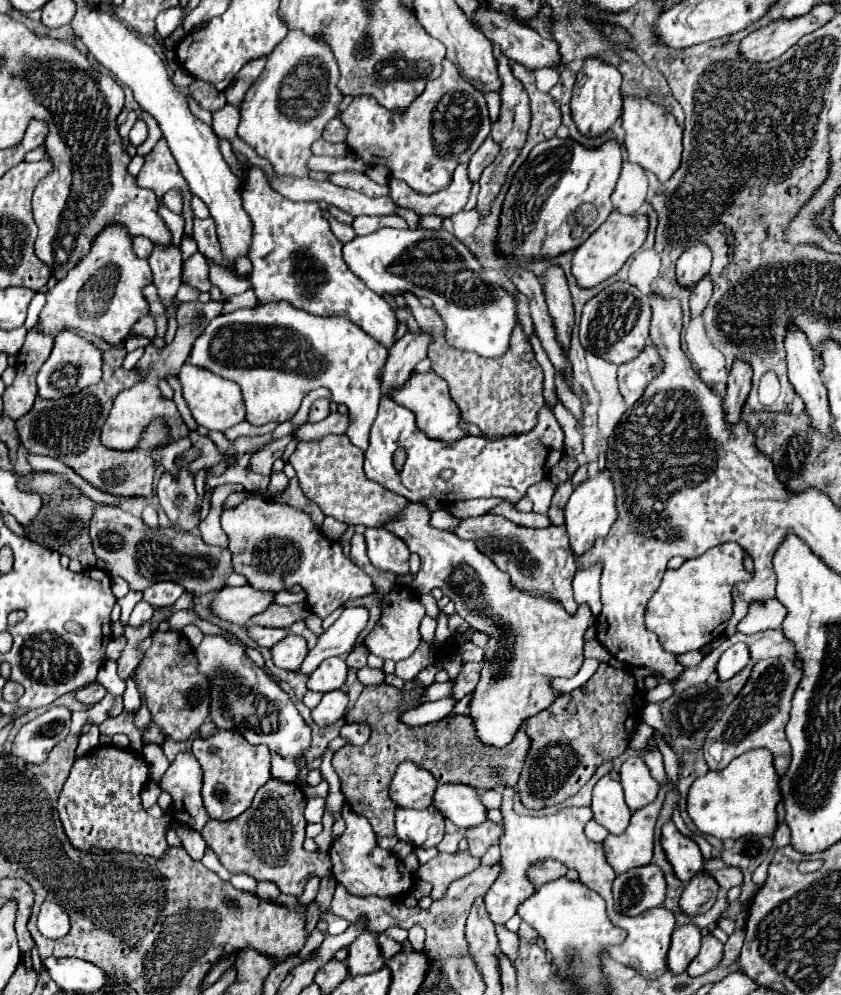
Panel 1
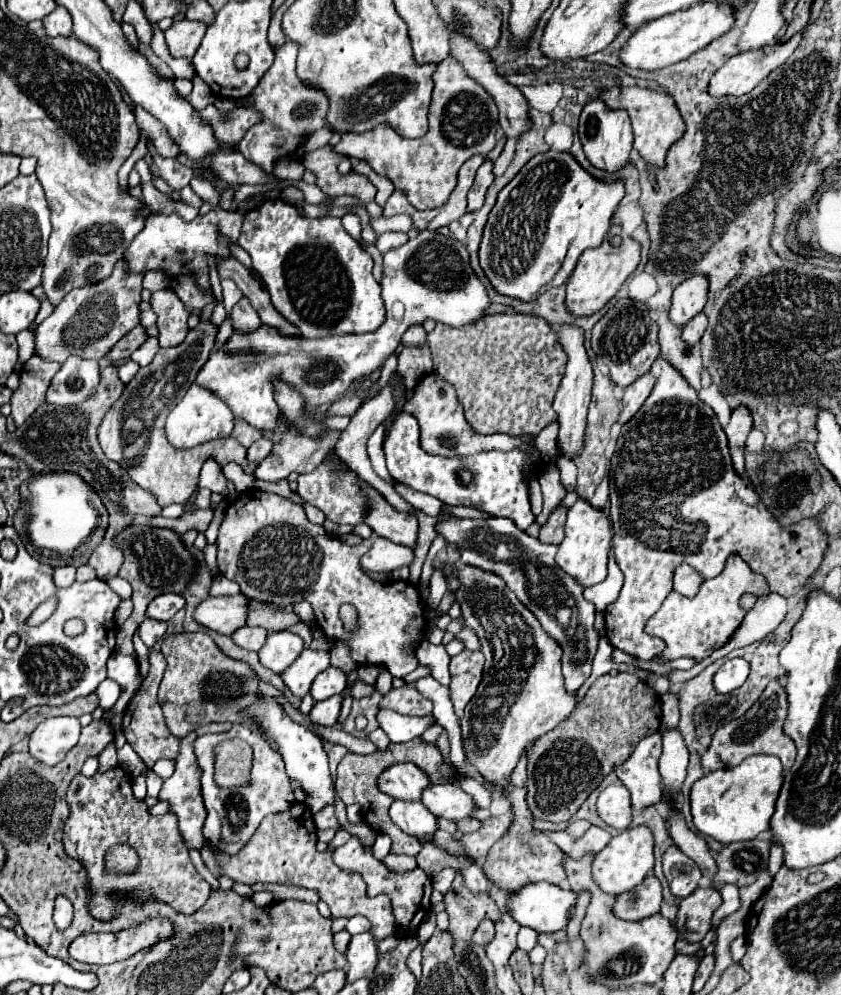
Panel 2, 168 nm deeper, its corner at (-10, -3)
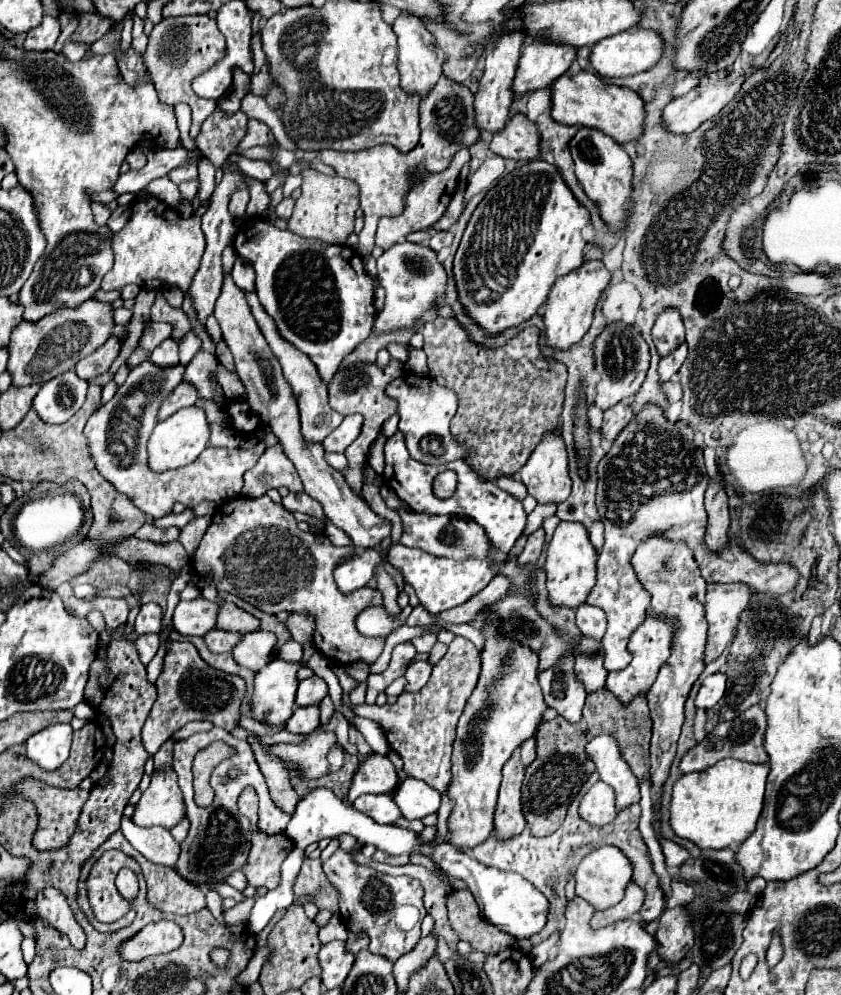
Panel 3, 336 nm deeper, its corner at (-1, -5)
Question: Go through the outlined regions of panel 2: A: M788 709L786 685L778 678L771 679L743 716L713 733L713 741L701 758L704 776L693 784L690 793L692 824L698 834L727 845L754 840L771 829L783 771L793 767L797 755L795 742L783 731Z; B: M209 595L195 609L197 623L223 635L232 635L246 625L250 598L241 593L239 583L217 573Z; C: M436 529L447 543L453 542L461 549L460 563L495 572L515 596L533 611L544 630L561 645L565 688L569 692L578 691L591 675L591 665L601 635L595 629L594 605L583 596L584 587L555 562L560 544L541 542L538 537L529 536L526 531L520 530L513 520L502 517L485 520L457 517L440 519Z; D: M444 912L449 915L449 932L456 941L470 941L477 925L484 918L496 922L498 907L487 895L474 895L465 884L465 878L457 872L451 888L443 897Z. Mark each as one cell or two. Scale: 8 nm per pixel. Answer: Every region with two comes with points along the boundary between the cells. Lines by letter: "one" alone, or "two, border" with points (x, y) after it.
A: two, border (784, 769), (774, 755), (760, 753), (749, 755), (735, 767), (717, 768), (705, 772)
B: two, border (240, 593), (225, 595), (210, 597)
C: one
D: one

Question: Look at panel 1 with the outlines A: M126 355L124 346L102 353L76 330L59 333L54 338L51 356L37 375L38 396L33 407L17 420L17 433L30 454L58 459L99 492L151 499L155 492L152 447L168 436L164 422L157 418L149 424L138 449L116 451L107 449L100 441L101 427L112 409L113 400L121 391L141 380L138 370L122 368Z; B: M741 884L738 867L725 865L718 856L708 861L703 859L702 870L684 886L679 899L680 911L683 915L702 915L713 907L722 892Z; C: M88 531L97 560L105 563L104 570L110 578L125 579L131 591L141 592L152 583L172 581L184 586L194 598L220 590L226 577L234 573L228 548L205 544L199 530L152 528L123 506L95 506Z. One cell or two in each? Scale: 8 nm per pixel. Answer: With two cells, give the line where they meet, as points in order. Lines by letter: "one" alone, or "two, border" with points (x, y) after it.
A: two, border (102, 353), (101, 375), (94, 384), (61, 398), (46, 399), (37, 396)
B: two, border (702, 870), (716, 882), (721, 892)
C: one

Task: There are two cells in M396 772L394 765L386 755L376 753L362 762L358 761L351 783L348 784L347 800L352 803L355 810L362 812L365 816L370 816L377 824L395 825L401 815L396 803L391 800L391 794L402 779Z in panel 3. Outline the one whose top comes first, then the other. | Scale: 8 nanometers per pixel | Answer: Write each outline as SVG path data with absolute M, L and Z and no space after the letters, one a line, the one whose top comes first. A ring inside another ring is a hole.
M376 753L362 762L358 761L351 783L348 784L347 800L354 803L363 795L393 794L402 779L396 772L386 755Z
M368 794L359 796L352 806L355 810L370 816L377 824L395 825L401 818L400 810L388 794Z

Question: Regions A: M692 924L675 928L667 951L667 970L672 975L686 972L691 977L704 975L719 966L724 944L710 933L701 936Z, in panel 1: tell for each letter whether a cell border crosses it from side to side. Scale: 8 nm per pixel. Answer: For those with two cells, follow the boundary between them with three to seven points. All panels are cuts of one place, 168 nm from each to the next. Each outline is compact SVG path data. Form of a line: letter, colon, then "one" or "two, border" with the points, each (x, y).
A: two, border (702, 936), (697, 954), (686, 967), (686, 971)

